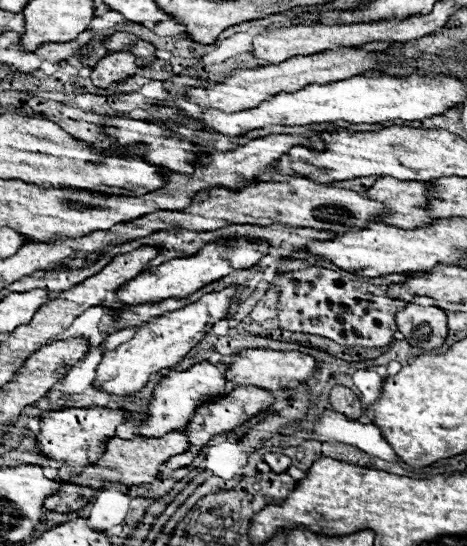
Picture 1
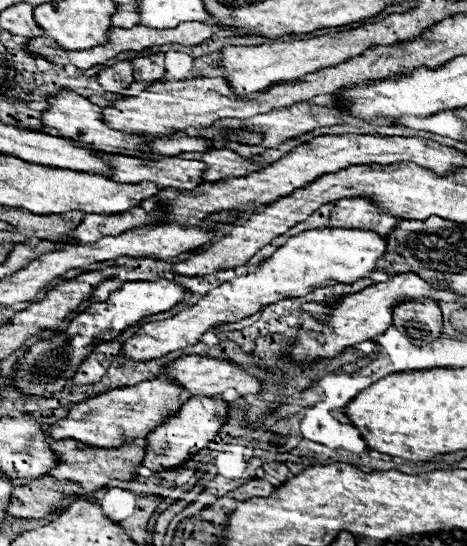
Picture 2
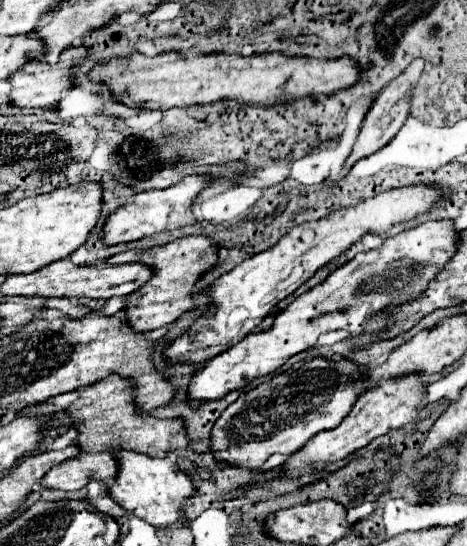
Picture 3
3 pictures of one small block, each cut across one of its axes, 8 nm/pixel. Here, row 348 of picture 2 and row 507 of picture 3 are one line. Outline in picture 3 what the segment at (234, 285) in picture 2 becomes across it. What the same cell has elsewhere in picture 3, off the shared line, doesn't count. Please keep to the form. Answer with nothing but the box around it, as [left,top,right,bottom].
[108,450,194,528]

